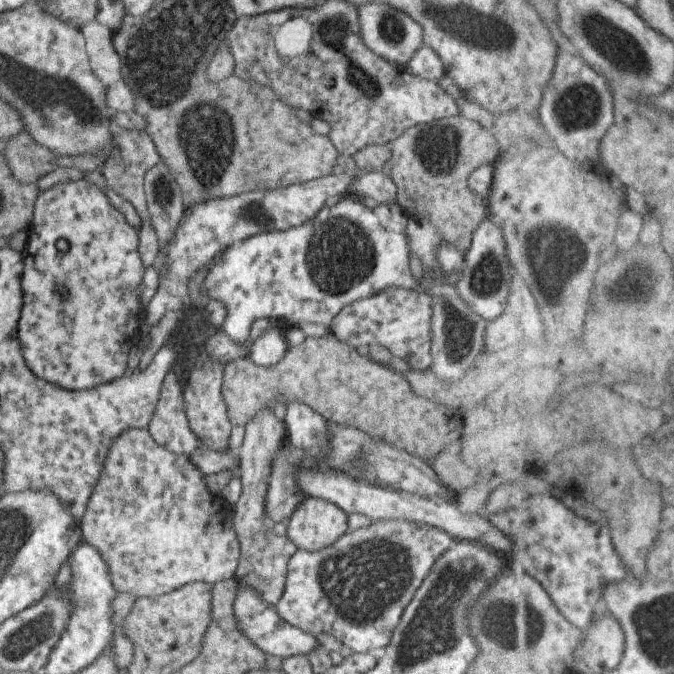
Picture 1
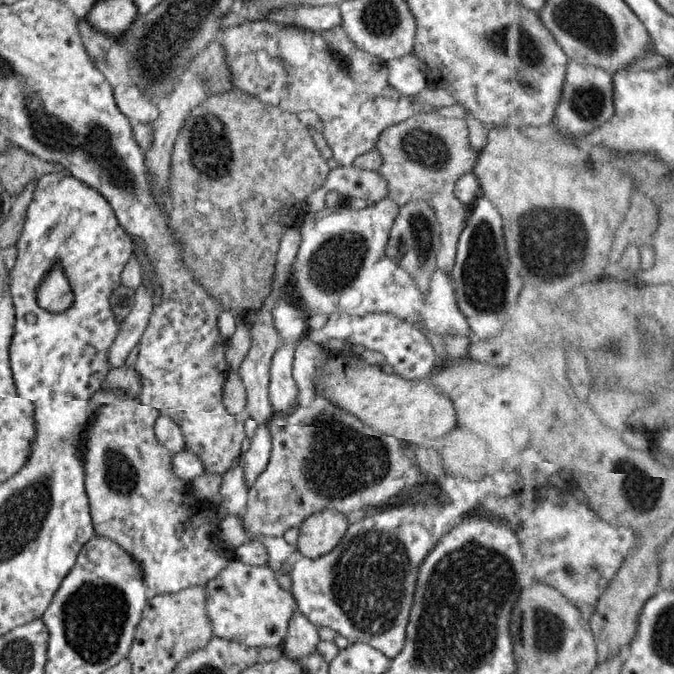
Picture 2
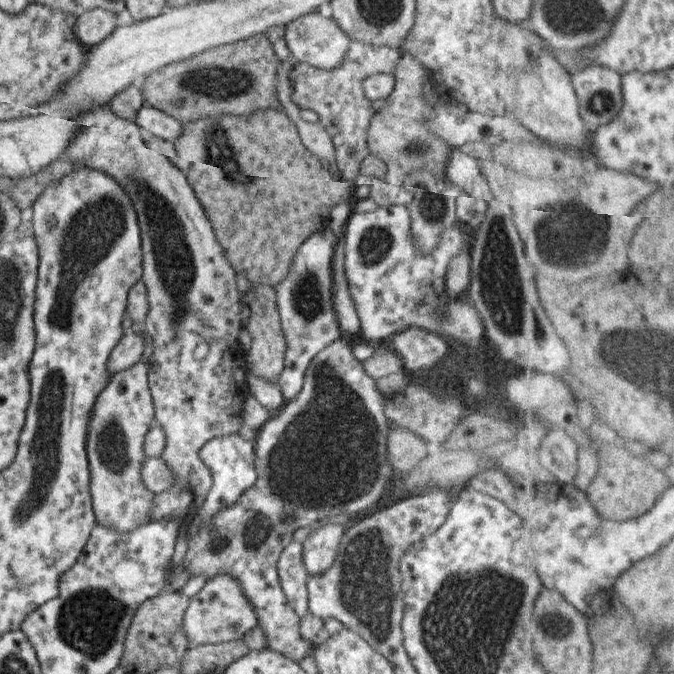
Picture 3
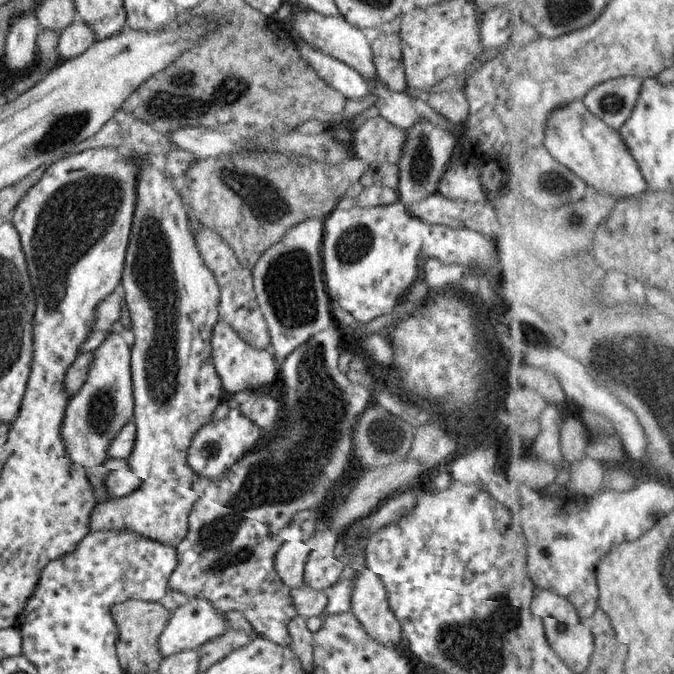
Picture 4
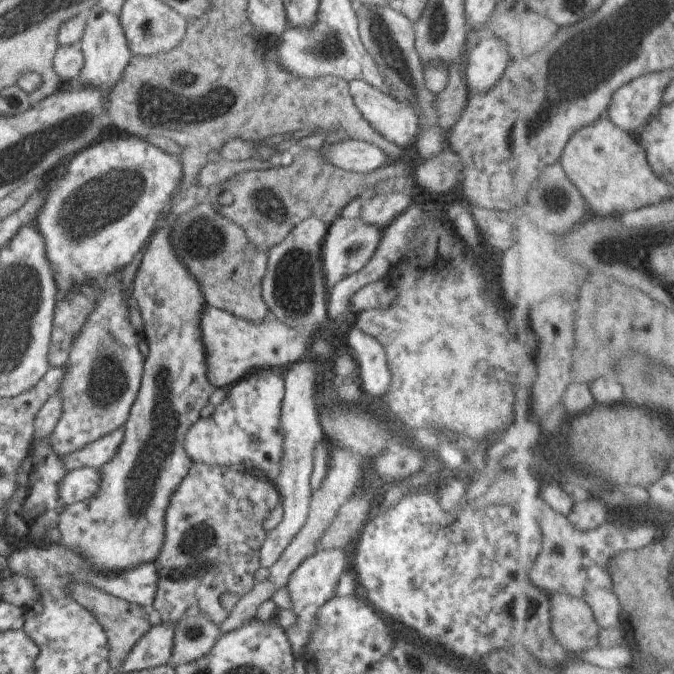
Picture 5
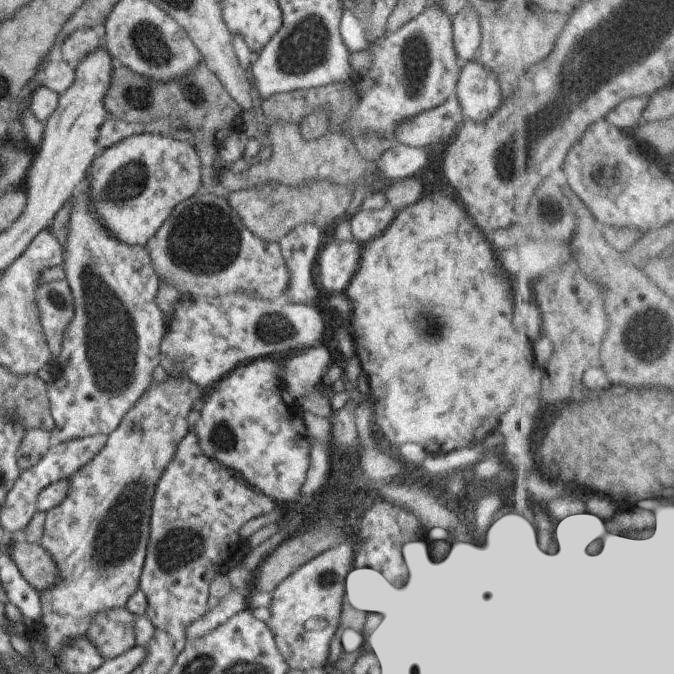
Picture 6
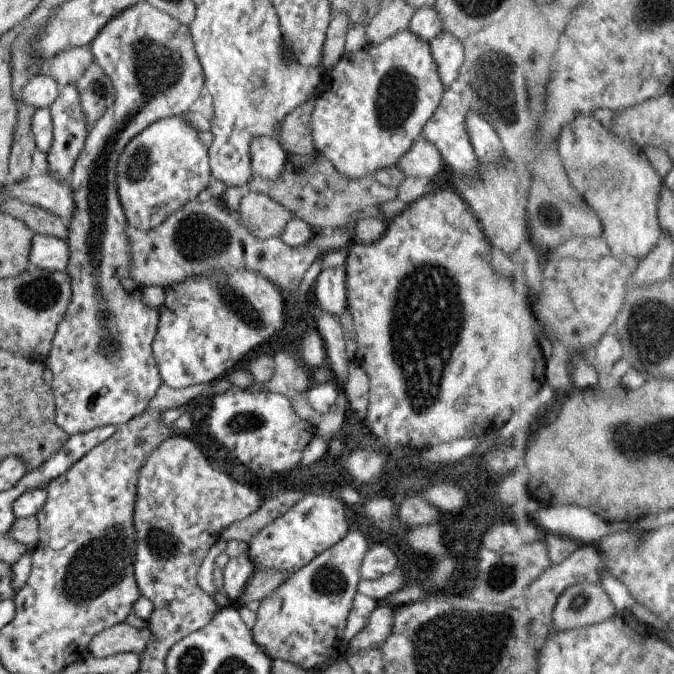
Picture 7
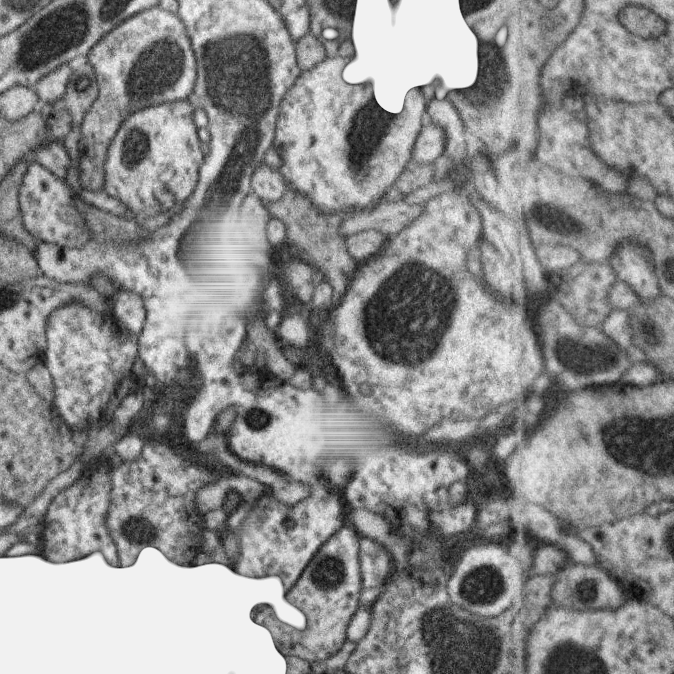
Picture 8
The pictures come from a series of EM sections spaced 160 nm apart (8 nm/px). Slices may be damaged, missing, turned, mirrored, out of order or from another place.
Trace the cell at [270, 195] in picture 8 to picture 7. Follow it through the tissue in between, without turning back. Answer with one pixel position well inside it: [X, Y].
[267, 159]

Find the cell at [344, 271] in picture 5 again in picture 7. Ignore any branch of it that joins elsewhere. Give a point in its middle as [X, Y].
[329, 289]

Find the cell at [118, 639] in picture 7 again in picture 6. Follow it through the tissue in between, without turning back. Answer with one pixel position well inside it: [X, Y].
[112, 632]

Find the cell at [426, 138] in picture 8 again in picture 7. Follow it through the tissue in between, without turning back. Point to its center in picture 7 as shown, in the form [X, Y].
[423, 160]

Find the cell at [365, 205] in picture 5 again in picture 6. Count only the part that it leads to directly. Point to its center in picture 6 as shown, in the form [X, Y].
[367, 224]

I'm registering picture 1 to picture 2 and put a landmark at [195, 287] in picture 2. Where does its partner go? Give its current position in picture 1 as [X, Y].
[202, 288]

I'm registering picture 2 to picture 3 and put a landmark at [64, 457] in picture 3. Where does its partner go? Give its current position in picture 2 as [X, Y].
[63, 457]

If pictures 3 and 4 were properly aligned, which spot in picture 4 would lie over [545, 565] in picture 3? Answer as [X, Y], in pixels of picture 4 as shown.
[531, 562]

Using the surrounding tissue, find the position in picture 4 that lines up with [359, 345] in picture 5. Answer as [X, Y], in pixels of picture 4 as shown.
[353, 343]

